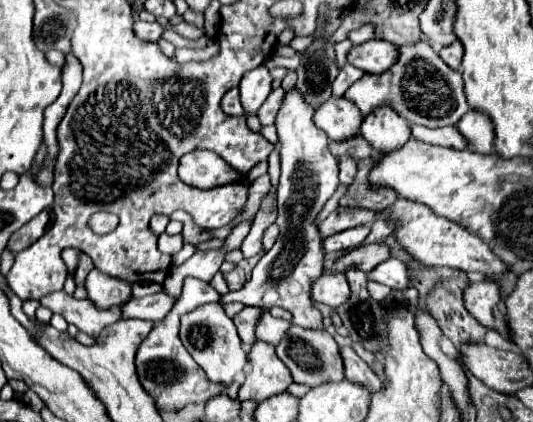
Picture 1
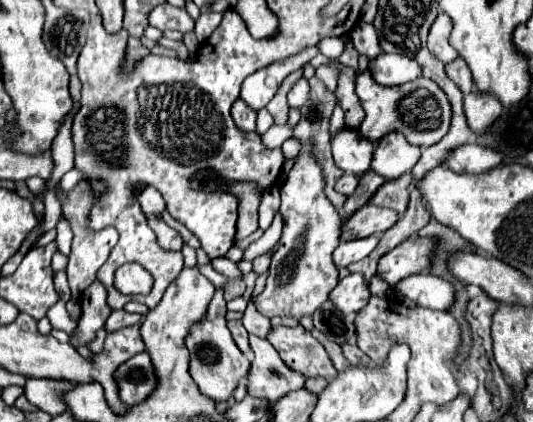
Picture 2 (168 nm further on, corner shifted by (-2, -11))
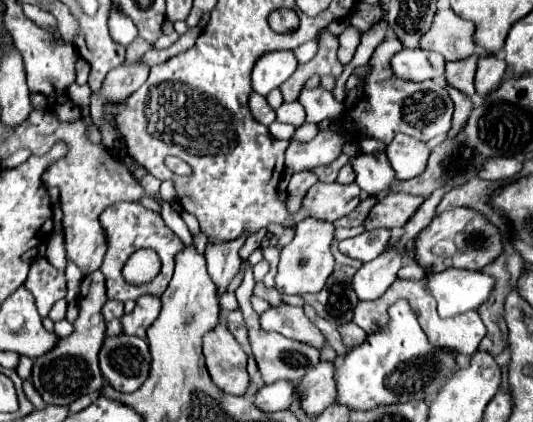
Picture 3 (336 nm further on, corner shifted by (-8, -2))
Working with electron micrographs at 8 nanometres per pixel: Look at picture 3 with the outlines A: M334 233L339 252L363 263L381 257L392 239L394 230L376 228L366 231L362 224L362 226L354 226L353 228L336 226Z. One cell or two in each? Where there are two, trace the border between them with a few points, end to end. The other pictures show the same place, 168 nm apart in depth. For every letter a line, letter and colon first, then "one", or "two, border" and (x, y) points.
A: two, border (365, 231), (350, 237), (336, 242)

